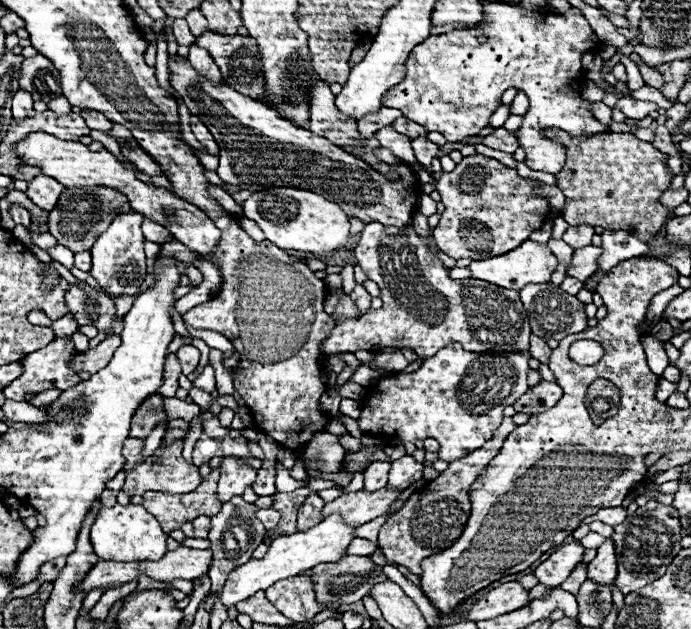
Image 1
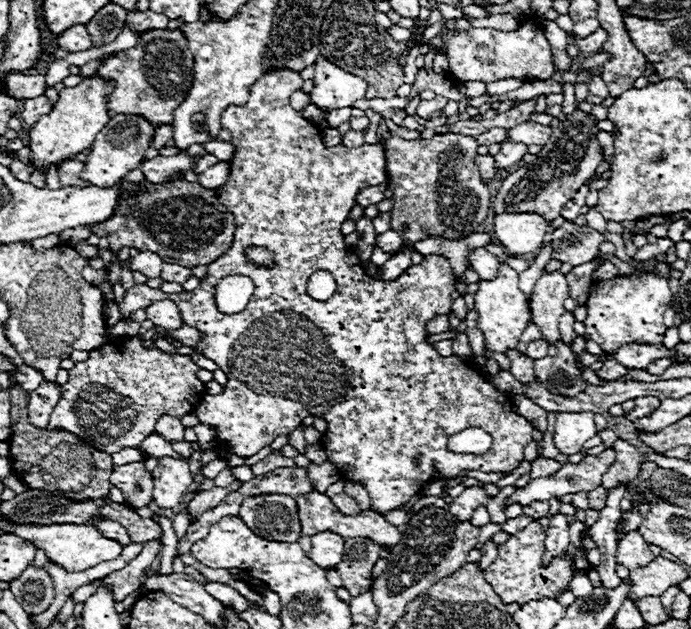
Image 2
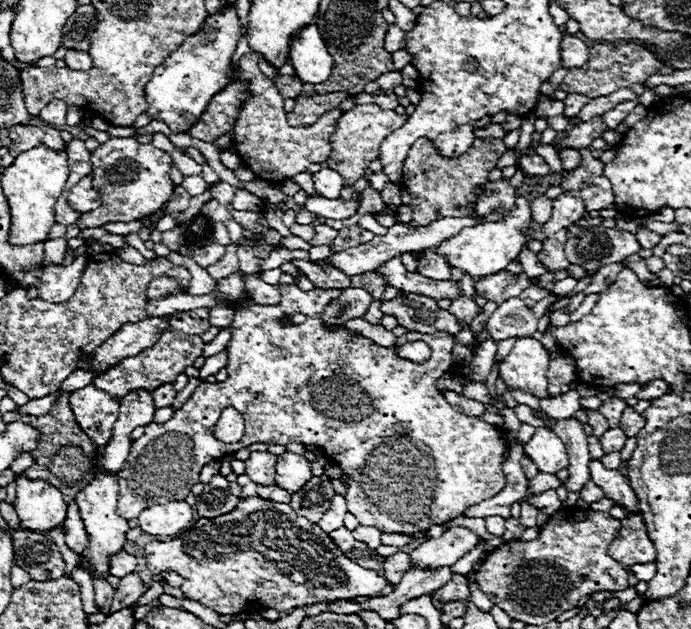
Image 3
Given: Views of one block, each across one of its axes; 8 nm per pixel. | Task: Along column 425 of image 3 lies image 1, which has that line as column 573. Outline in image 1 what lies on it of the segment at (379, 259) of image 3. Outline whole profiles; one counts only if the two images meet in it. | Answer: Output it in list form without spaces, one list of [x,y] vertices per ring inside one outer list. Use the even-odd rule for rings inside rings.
[[[570,226],[564,232],[562,240],[566,244],[570,244],[574,250],[578,250],[578,248],[584,248],[586,244],[590,244],[592,236],[594,236],[594,228],[592,226]]]

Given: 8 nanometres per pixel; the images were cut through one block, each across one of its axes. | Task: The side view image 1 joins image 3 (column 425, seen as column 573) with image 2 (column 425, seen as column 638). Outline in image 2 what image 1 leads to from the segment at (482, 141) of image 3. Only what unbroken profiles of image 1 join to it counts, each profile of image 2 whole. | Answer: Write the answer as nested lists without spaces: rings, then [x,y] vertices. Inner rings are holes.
[[[384,118],[380,120],[378,126],[378,142],[386,148],[388,152],[388,186],[394,190],[394,208],[390,210],[392,214],[392,230],[400,232],[400,236],[408,242],[414,244],[418,240],[424,240],[428,236],[442,236],[450,240],[466,238],[472,232],[478,232],[482,228],[482,222],[490,210],[490,192],[488,186],[482,182],[480,172],[472,160],[476,156],[476,140],[472,136],[434,136],[430,140],[404,140],[396,136],[392,130],[388,130]]]

